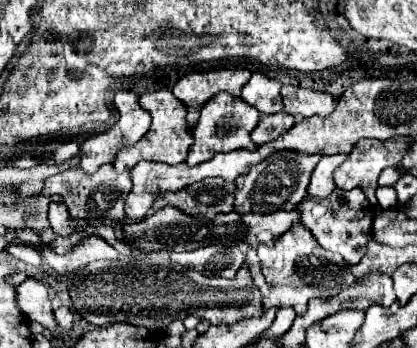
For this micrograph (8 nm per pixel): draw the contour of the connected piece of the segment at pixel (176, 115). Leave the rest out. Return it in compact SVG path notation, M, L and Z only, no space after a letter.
M167 88L140 95L139 104L144 110L150 112L152 126L150 126L148 134L138 144L134 144L132 148L124 148L116 156L116 160L114 160L116 168L132 168L140 160L152 160L152 162L164 162L164 164L180 164L180 162L184 162L186 154L188 154L188 150L190 150L192 142L194 142L192 140L192 128L186 122L188 108L180 100L176 100L176 96L172 96L172 92Z

